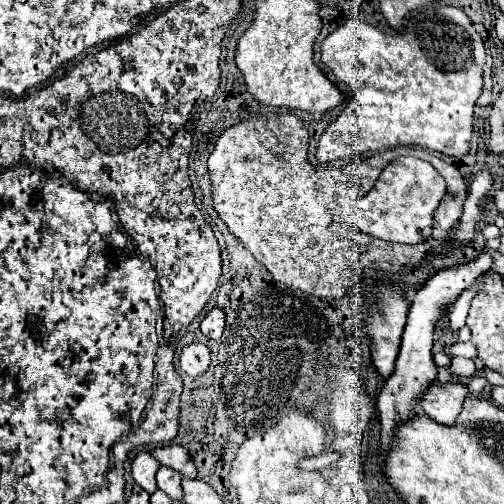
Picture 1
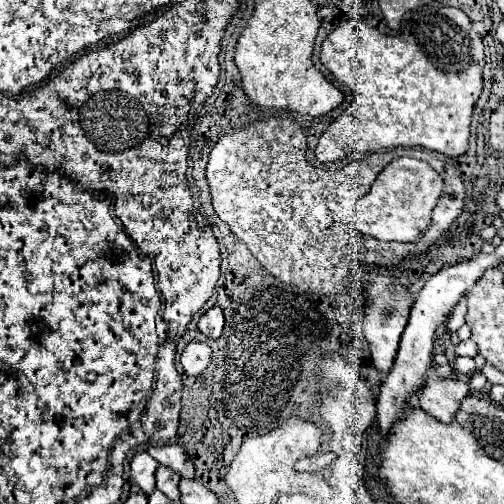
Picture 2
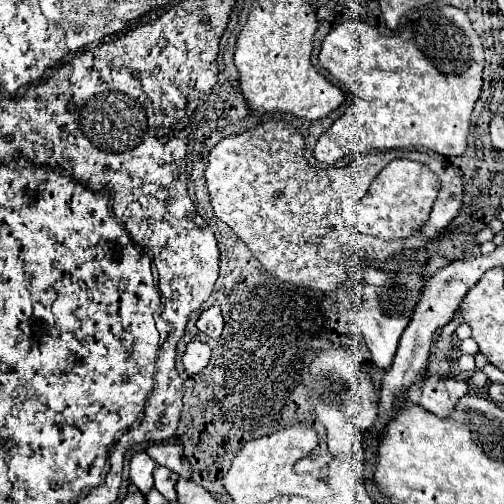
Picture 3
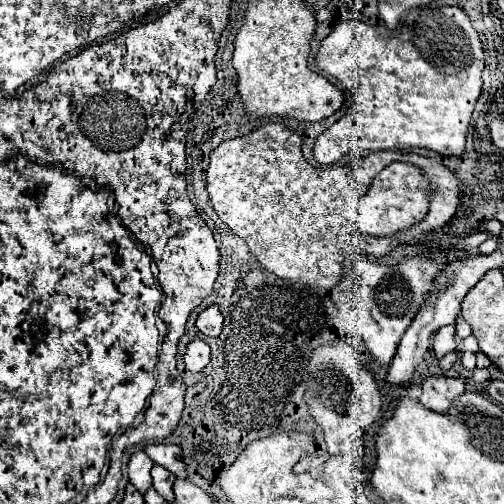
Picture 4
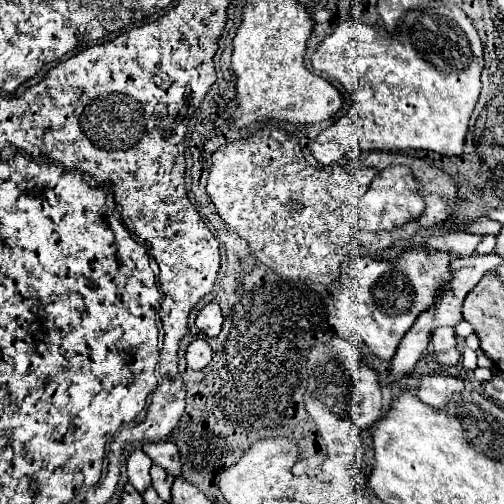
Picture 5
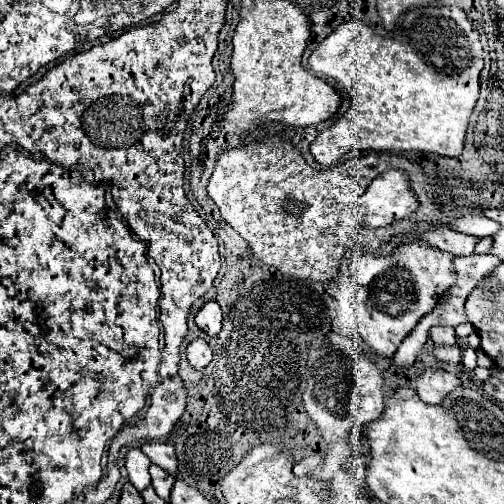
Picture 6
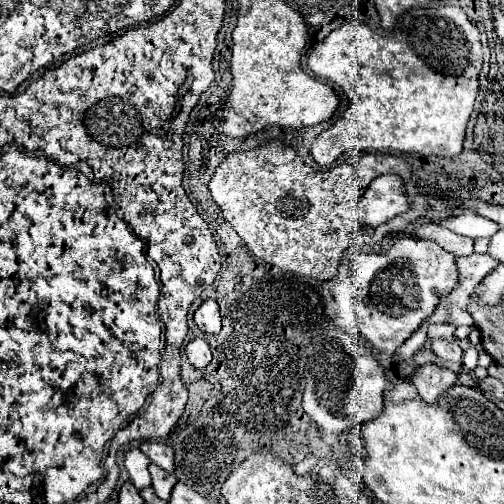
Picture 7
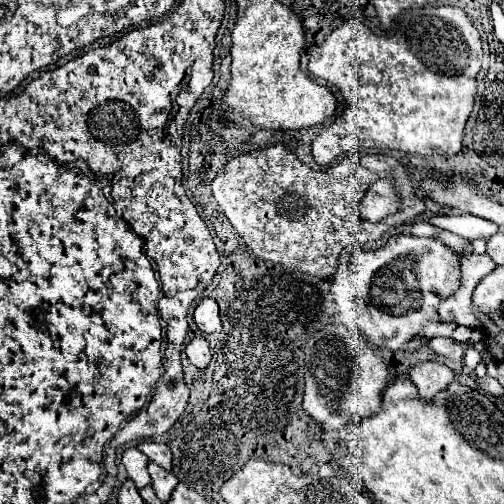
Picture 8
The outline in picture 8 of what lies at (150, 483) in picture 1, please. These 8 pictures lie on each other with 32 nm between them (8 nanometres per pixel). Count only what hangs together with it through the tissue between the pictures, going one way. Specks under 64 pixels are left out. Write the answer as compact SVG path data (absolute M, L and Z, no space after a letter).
M128 448L122 456L122 464L128 472L128 476L134 480L136 488L144 488L150 484L150 474L148 474L148 456L142 454L138 448Z

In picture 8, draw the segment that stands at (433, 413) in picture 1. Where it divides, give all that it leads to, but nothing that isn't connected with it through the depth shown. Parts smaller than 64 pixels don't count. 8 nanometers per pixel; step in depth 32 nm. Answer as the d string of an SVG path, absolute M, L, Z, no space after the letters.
M436 360L412 366L410 378L416 384L422 400L434 400L438 392L442 392L450 382L456 380L454 372Z

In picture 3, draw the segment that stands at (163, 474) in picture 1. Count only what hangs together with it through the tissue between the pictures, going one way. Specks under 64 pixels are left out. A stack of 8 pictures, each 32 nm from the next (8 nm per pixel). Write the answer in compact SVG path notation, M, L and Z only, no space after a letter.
M156 466L156 470L154 470L154 488L160 490L170 502L178 500L176 482L178 482L178 476L172 470L168 470L164 466Z

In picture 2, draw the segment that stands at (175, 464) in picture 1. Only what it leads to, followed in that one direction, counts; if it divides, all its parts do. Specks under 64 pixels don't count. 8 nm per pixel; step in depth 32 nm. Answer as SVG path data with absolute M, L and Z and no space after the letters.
M166 444L166 446L152 446L148 448L148 454L152 454L154 460L158 460L162 466L172 468L174 472L178 472L182 478L194 478L194 464L188 458L186 450L178 444Z

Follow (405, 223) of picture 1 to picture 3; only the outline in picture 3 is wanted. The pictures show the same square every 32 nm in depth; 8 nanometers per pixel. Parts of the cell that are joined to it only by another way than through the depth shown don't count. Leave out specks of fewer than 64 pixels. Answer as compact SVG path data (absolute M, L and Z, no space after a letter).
M398 158L392 160L372 182L370 190L358 200L356 224L358 232L382 238L382 240L404 240L412 238L428 222L428 214L440 189L439 178L430 172L426 164L416 160Z

